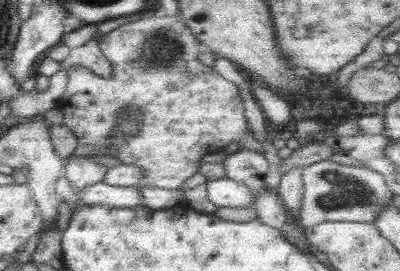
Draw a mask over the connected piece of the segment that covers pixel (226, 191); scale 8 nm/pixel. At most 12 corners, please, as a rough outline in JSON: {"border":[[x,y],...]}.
{"border":[[229,179],[206,181],[218,208],[255,206],[257,194]]}

